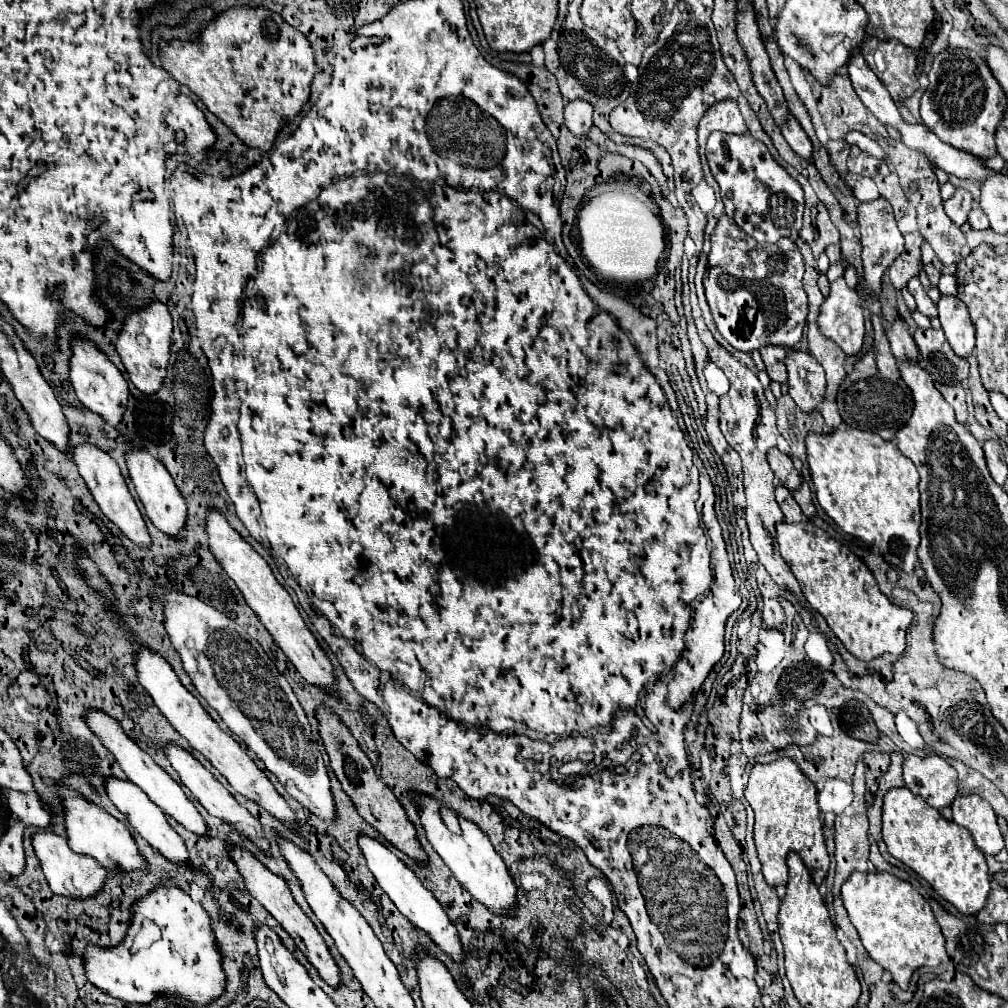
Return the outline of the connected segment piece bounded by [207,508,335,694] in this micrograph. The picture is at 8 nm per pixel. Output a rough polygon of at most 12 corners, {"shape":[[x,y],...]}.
{"shape":[[217,508],[209,552],[307,682],[331,662],[269,564]]}

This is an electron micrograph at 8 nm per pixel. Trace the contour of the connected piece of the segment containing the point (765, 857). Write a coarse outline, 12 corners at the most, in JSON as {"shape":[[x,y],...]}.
{"shape":[[793,760],[755,764],[745,798],[767,884],[797,852],[829,870],[815,784]]}

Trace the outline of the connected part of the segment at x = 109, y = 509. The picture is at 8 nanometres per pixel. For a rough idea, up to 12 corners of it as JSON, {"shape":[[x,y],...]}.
{"shape":[[93,444],[75,464],[101,512],[137,546],[151,538],[117,462]]}

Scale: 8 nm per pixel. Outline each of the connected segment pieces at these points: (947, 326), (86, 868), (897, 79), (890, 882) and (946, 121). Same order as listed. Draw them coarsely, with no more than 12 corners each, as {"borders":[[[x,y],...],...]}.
{"borders":[[[941,296],[941,328],[953,352],[975,348],[969,310],[955,296]],[[37,832],[33,848],[55,894],[101,890],[103,866],[65,836]],[[867,38],[861,54],[895,102],[919,88],[917,56]],[[889,872],[841,886],[869,956],[907,990],[945,938],[929,902]],[[975,50],[927,72],[923,124],[991,158],[1007,96]]]}

